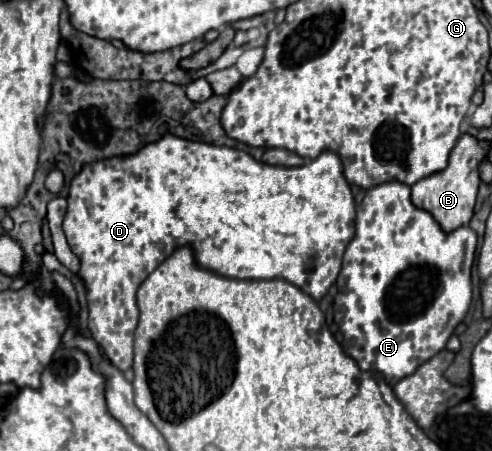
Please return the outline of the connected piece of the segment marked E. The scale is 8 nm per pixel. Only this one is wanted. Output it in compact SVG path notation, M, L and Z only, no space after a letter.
M392 180L370 188L358 206L356 236L344 252L342 278L336 282L338 294L334 298L334 322L344 336L344 352L352 356L362 370L382 372L390 386L416 372L424 360L430 360L444 350L454 328L470 308L474 252L476 232L470 226L460 226L446 234L430 212L412 204L410 186Z

